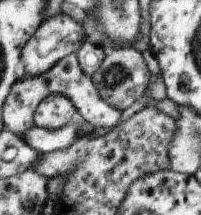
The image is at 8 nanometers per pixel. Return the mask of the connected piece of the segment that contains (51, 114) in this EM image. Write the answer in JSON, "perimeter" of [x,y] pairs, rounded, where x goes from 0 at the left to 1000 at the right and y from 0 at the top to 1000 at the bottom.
{"perimeter":[[[303,437],[224,447],[159,530],[159,581],[224,605],[308,595],[348,572],[378,507],[363,484]]]}

